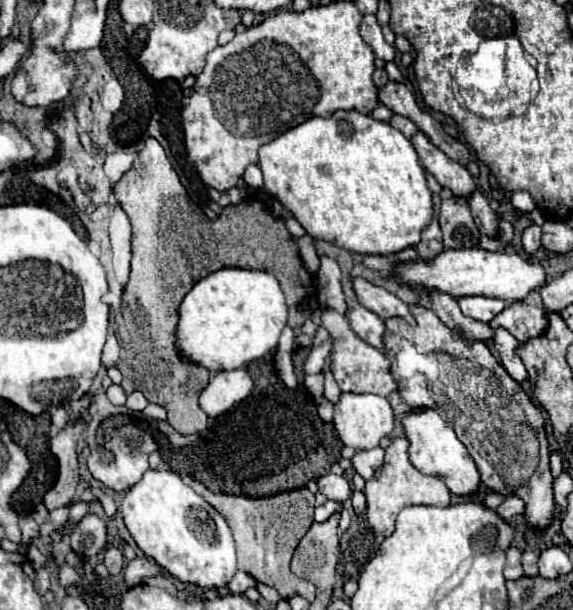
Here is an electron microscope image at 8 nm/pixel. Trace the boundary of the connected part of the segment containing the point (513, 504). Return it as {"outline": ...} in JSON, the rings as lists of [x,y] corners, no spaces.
{"outline":[[[509,495],[509,497],[505,499],[505,503],[497,507],[497,513],[499,513],[503,519],[511,519],[511,517],[515,517],[515,515],[523,515],[523,513],[525,513],[525,503],[523,503],[523,499],[519,499],[517,495]]]}

